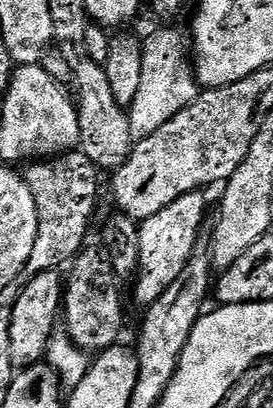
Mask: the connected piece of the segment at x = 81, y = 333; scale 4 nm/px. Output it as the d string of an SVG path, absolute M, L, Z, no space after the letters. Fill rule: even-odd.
M83 248L73 262L74 274L64 285L64 325L71 341L90 355L110 348L122 333L122 297L118 294L120 279L112 272L110 262L101 252Z

